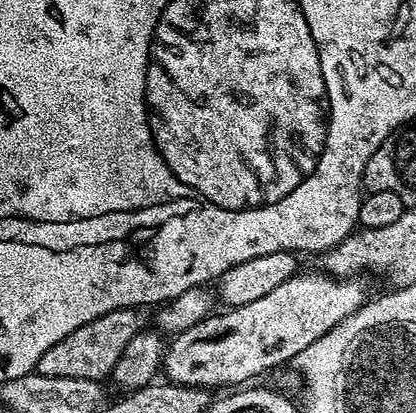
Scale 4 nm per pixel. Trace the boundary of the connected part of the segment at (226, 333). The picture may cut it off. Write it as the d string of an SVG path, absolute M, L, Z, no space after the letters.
M304 272L298 273L296 276L289 278L283 284L279 284L279 288L275 288L275 292L267 292L267 296L263 296L259 300L251 300L251 304L243 304L242 306L235 306L226 309L225 314L217 314L218 312L210 313L209 317L204 318L199 324L195 324L191 328L187 328L181 334L172 335L170 344L168 343L167 349L163 354L163 374L168 381L173 382L176 386L199 386L202 388L214 388L213 386L229 386L225 388L237 388L242 384L249 384L252 378L260 376L264 370L273 370L276 366L281 366L284 362L289 363L296 359L299 352L303 352L303 348L307 348L307 344L313 344L319 336L323 336L327 332L331 332L331 328L335 328L343 320L347 320L356 310L360 310L367 301L367 295L365 295L365 286L361 283L360 277L353 278L334 278L324 272L318 272L318 274L304 274Z

